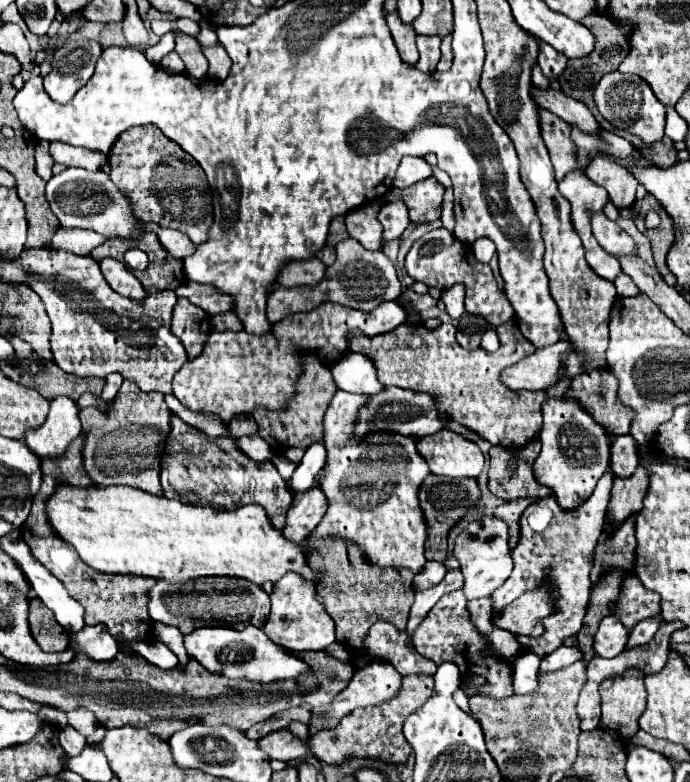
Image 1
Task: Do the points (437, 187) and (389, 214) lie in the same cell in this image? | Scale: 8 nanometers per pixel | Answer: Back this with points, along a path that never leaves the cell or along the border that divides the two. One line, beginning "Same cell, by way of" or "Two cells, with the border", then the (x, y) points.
Two cells, with the border (387, 200), (403, 199), (405, 201), (405, 204), (408, 206), (409, 218), (411, 222)

